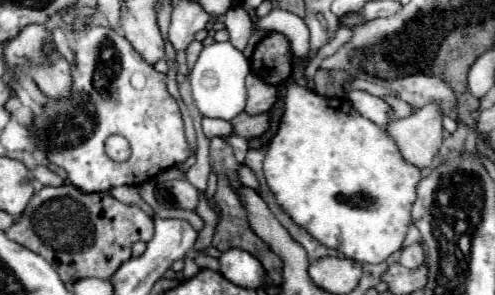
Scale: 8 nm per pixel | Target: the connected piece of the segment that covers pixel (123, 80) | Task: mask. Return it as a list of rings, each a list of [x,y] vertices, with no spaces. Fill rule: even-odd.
[[[89,24],[85,28],[75,28],[75,40],[75,92],[71,94],[71,100],[67,100],[67,104],[55,104],[49,100],[49,104],[41,110],[31,128],[31,136],[47,154],[49,162],[61,166],[67,172],[67,180],[83,192],[107,192],[123,184],[139,186],[155,178],[159,172],[185,162],[193,152],[185,138],[185,126],[179,104],[167,92],[165,74],[157,72],[151,64],[147,64],[139,56],[139,52],[131,48],[127,38],[117,34],[115,30]],[[111,134],[121,134],[129,140],[129,160],[115,162],[105,154],[105,140]]]

